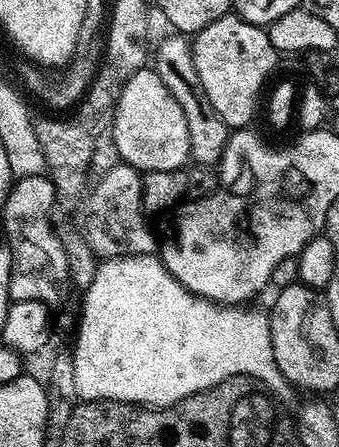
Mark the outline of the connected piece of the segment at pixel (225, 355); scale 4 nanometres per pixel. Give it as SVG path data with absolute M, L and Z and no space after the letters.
M158 255L150 256L122 256L119 259L104 260L95 271L95 277L91 285L82 293L83 317L79 320L79 337L75 340L73 355L75 358L75 381L79 391L80 401L85 400L120 400L122 404L136 406L150 406L164 408L166 404L175 404L178 400L184 400L186 396L197 394L201 390L213 387L230 376L252 376L258 380L268 392L272 393L284 409L291 410L300 403L300 393L282 376L277 368L277 361L273 356L273 342L270 340L270 322L268 313L246 312L243 306L222 306L213 304L208 300L202 300L199 296L182 288L164 267L162 259Z

